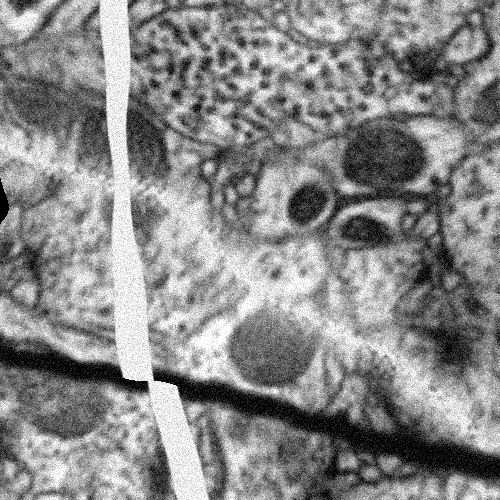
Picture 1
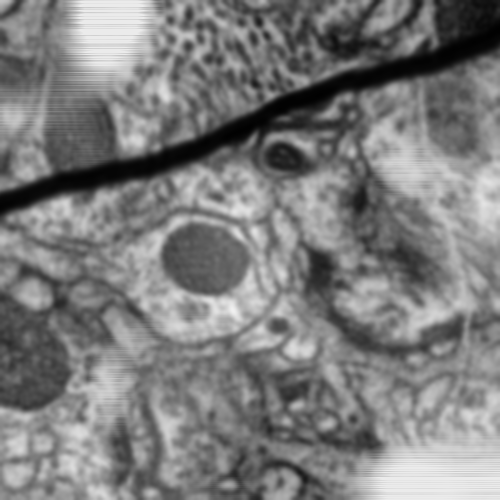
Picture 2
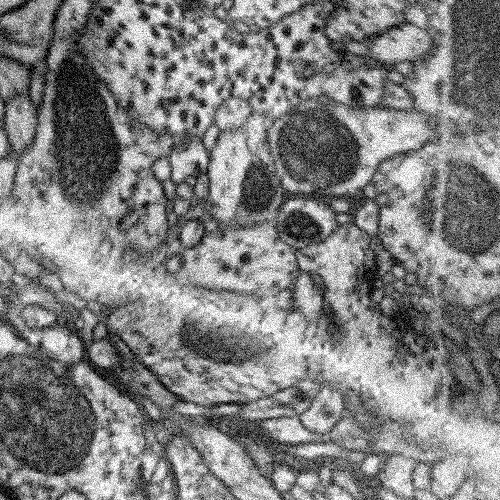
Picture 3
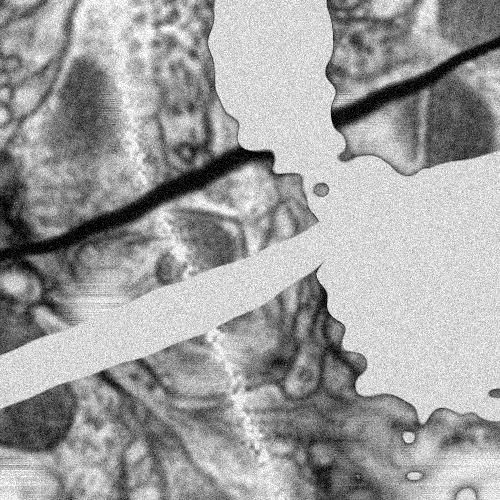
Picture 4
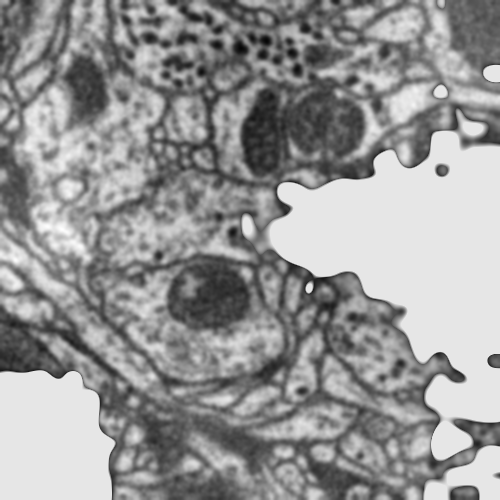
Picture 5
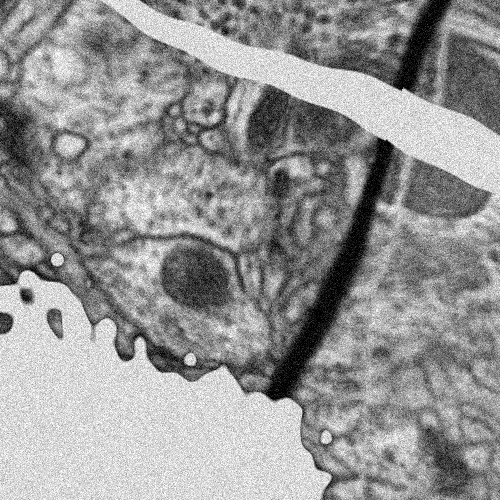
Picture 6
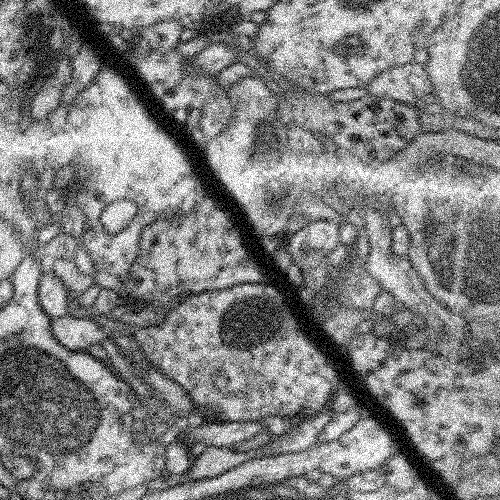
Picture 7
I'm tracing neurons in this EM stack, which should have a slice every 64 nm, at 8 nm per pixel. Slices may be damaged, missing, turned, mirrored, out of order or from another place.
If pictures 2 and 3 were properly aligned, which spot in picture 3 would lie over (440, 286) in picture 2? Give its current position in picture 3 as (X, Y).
(420, 356)

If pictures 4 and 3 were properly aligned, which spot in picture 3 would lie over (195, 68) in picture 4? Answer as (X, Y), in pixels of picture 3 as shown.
(204, 112)

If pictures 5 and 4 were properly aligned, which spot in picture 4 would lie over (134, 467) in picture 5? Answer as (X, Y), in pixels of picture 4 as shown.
(140, 481)

